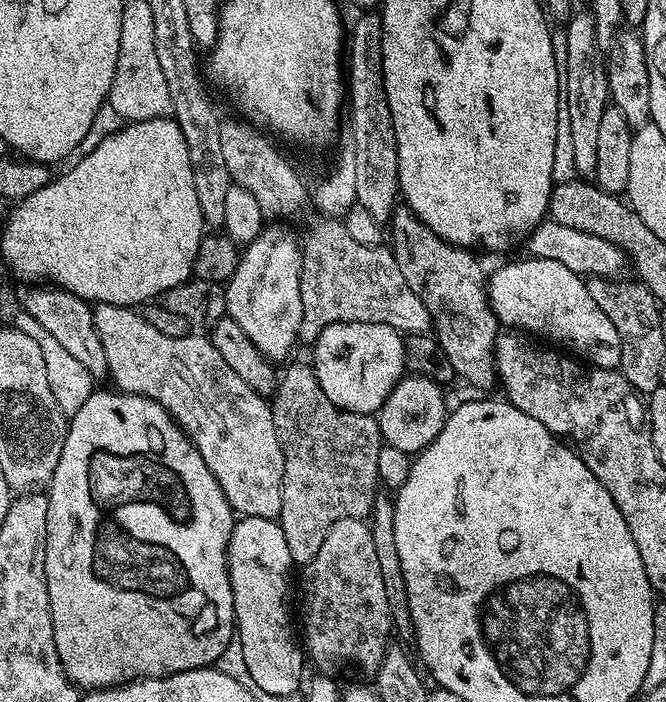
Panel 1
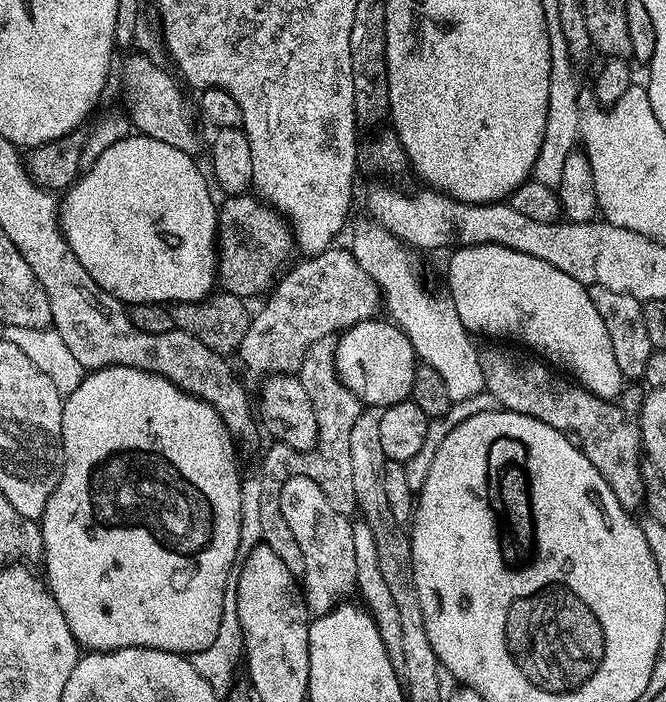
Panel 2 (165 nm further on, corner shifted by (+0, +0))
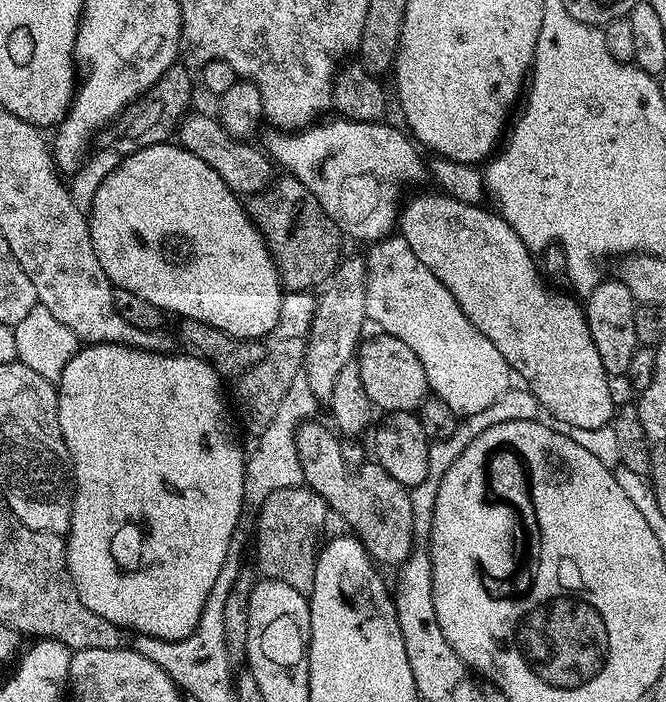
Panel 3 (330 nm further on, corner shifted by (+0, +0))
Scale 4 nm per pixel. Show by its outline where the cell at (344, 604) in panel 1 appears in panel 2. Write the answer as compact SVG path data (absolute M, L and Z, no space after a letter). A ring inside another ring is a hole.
M295 474L282 486L280 509L298 546L302 546L302 562L306 562L302 591L309 613L331 612L337 604L351 597L348 595L356 592L358 566L354 563L353 521L330 506L326 494L322 494L322 486L318 486L314 478Z

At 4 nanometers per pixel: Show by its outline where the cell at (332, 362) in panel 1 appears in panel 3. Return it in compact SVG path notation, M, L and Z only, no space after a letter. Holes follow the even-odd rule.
M375 335L369 340L367 337L359 345L354 357L355 366L362 374L362 386L366 386L366 394L370 394L373 404L385 413L415 413L430 392L426 370L418 354L414 354L414 350L410 350L410 346L406 346L406 342L397 336Z

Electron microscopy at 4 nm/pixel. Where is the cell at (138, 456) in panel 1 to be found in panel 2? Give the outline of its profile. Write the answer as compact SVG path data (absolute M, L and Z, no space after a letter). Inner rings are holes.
M110 366L89 371L78 390L63 397L63 401L64 473L54 494L50 494L50 502L46 502L46 510L38 523L44 539L42 565L44 564L46 587L52 593L54 602L58 602L58 610L62 610L62 618L66 618L66 626L70 626L70 634L74 634L81 649L94 652L113 652L119 648L153 648L191 654L206 650L206 646L210 646L210 642L218 638L218 626L222 622L224 609L224 592L230 587L230 577L238 564L244 486L240 464L236 461L238 446L226 422L222 422L214 406L184 392L157 372L147 372L130 366Z

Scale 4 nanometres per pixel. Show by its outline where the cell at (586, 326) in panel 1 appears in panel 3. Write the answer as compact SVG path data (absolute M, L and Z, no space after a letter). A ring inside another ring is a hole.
M439 190L431 191L414 197L409 204L407 201L398 217L398 232L404 235L409 250L425 268L423 271L444 284L449 292L445 293L454 301L458 312L460 308L459 315L464 315L492 343L493 350L501 356L497 357L525 380L521 381L536 395L547 415L549 412L554 419L584 432L592 432L603 424L611 425L618 408L618 404L612 401L613 381L602 366L602 354L598 354L594 338L590 338L590 326L583 307L579 303L576 305L571 295L548 292L537 257L502 219L499 211L487 212L480 204L467 204Z

